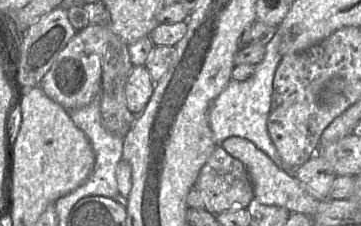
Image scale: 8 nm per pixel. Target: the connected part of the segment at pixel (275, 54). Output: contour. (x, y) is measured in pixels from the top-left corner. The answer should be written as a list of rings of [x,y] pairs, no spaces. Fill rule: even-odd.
[[[276,33],[265,46],[263,59],[255,65],[254,74],[244,81],[230,80],[224,90],[212,101],[208,110],[209,125],[216,144],[231,136],[238,136],[251,141],[258,149],[267,154],[280,168],[293,173],[282,161],[268,133],[267,121],[271,108],[271,96],[275,70],[281,60],[279,53],[281,43],[280,33]]]

